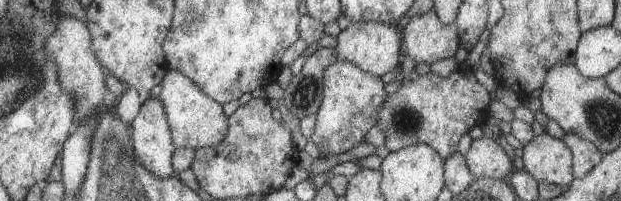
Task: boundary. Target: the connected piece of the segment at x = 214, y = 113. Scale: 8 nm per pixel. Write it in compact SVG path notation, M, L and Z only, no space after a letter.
M169 70L161 81L159 99L166 110L168 122L171 123L172 139L176 148L209 148L224 141L227 134L227 117L219 102L208 97L191 78L184 77L176 70Z

